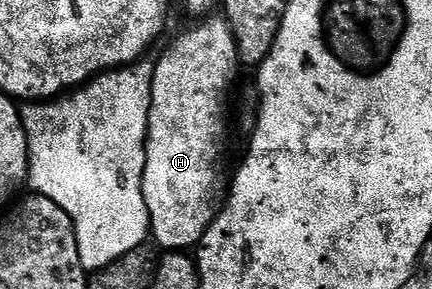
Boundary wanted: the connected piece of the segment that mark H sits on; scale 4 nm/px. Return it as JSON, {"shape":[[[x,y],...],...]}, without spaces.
{"shape":[[[205,17],[194,22],[190,31],[185,31],[165,51],[165,56],[153,67],[153,88],[151,89],[151,102],[149,103],[149,136],[145,139],[145,172],[143,173],[143,197],[149,214],[149,229],[151,239],[158,248],[169,253],[185,253],[196,248],[207,229],[217,219],[227,195],[227,175],[221,162],[225,159],[225,102],[229,99],[229,90],[233,87],[233,78],[237,75],[239,60],[237,57],[237,42],[229,22],[224,17]]]}

